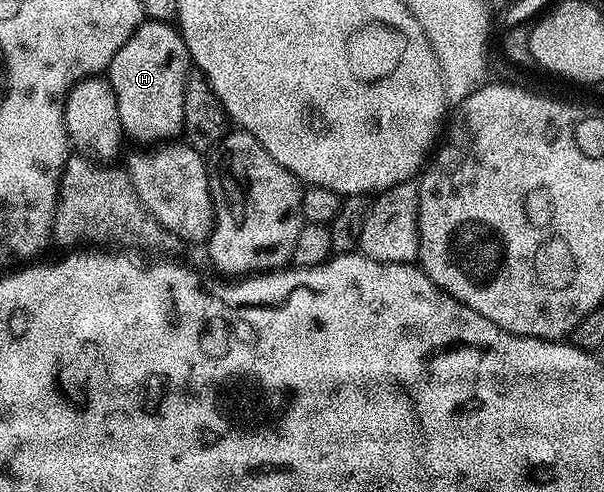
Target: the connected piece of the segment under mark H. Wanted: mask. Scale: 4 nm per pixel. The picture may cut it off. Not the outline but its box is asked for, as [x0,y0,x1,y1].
[106,18,190,142]

